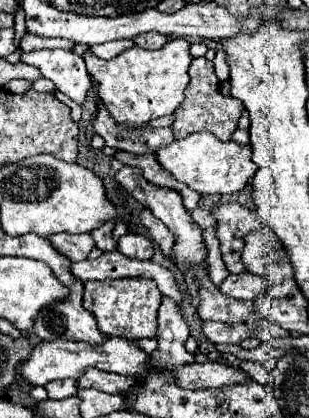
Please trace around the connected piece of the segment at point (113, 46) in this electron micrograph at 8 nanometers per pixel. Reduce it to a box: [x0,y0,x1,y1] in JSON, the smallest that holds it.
[92,41,134,59]

